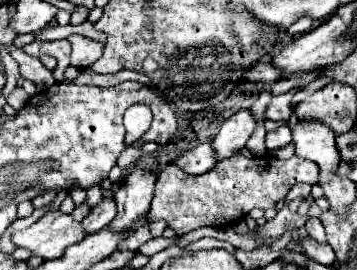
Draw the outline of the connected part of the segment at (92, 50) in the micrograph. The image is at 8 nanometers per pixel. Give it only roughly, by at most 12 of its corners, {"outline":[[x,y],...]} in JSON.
{"outline":[[70,36],[70,64],[88,68],[98,60],[102,46],[82,36]]}

